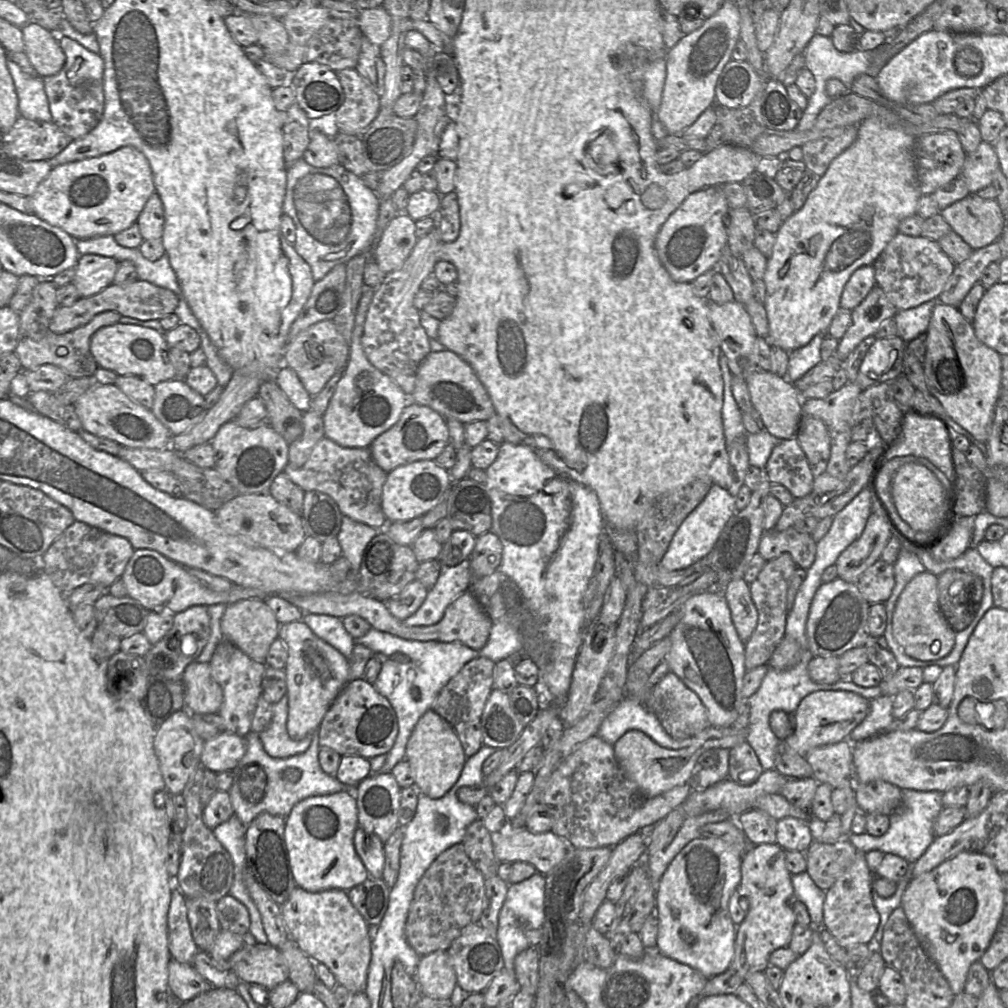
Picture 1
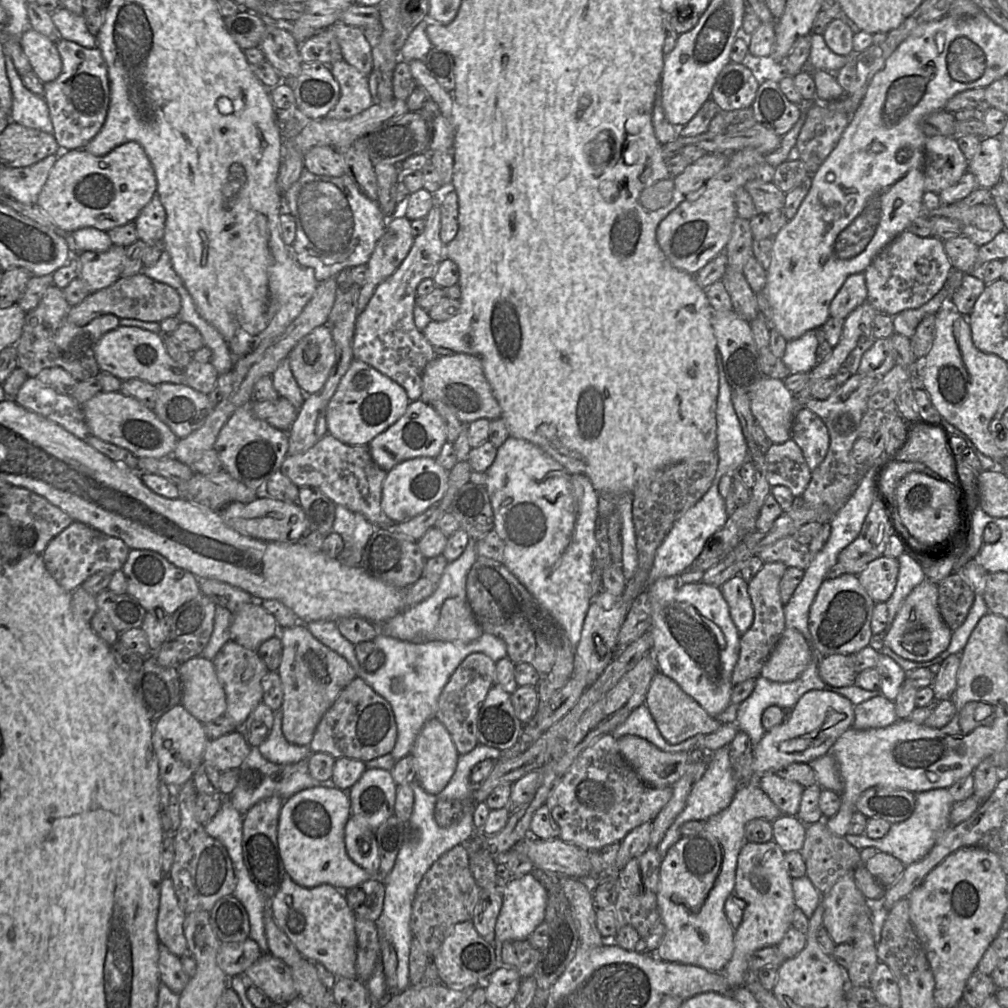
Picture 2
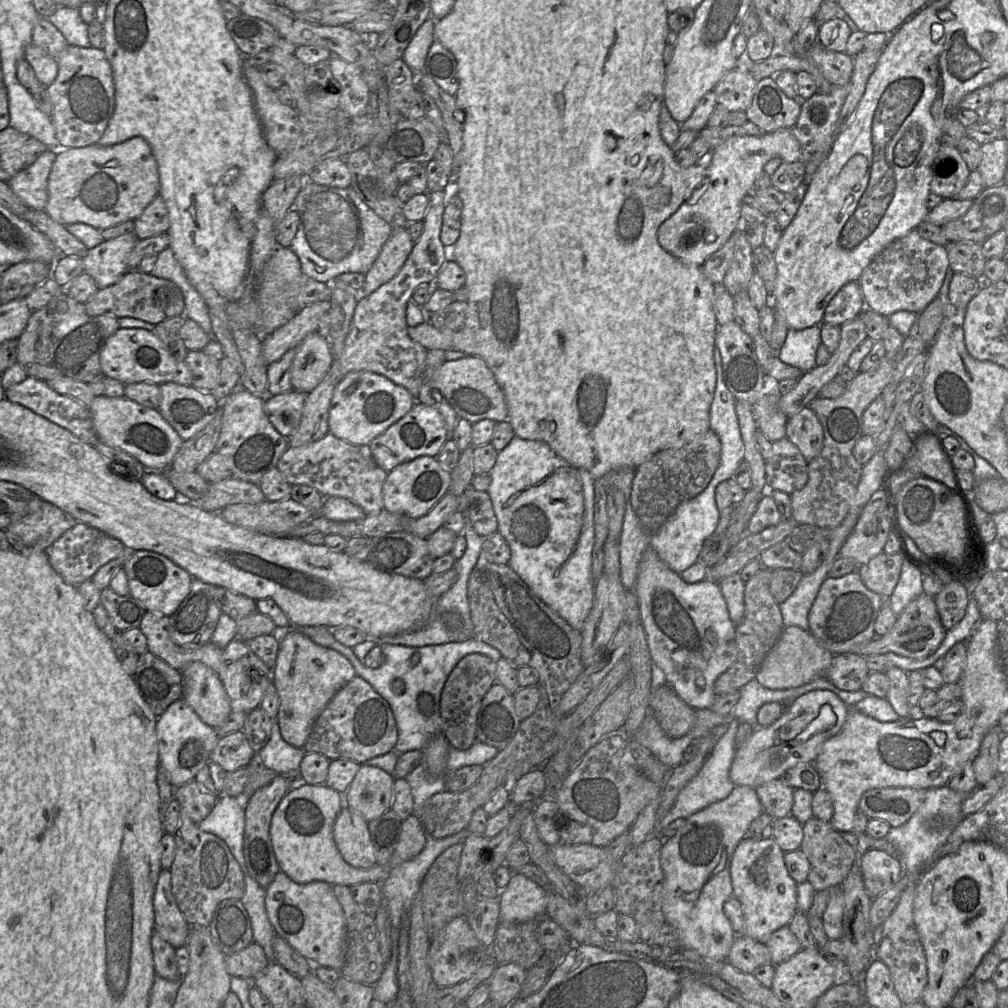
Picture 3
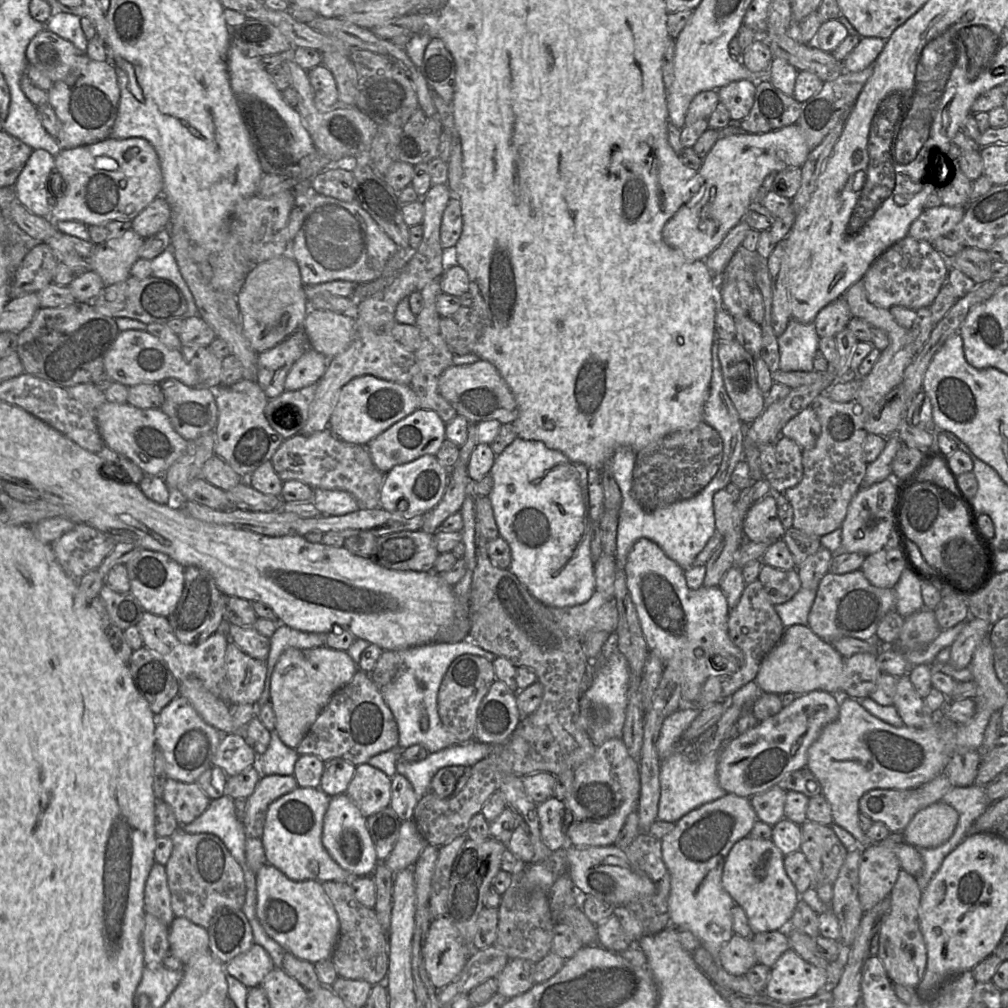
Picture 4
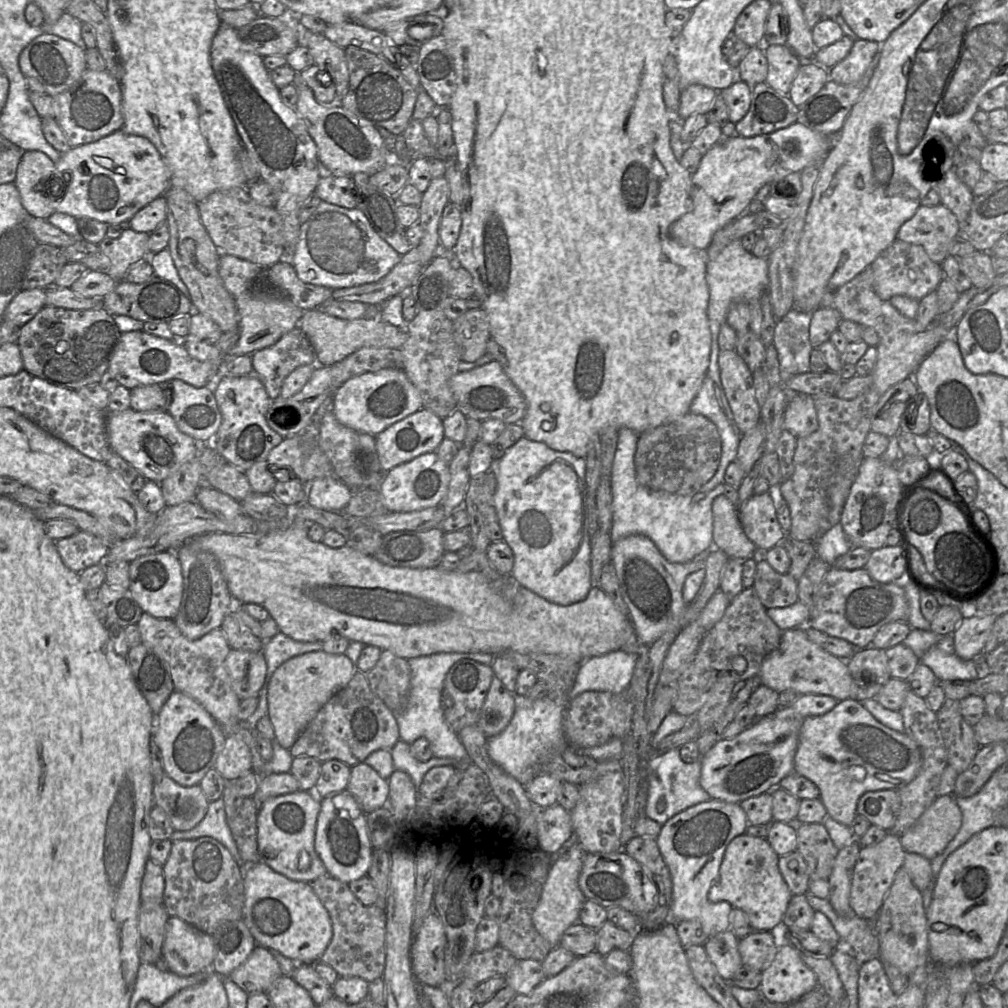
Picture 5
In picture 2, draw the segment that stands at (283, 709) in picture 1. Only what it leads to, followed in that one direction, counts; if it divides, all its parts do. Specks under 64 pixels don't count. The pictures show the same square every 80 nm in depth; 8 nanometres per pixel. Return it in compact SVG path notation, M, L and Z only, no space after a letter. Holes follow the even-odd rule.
M281 709L274 711L273 727L266 740L259 746L261 755L271 763L286 765L308 759L312 753L309 746L289 743L282 732Z

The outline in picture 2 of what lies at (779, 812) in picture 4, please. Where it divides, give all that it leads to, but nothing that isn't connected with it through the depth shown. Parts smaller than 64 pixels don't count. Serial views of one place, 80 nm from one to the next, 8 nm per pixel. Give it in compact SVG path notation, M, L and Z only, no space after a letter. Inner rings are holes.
M767 773L758 777L757 785L772 800L782 815L797 815L803 786L785 780L776 773Z

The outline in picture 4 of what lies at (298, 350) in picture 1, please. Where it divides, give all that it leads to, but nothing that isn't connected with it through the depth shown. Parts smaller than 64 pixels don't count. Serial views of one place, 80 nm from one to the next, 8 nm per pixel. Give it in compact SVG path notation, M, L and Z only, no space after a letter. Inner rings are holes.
M309 348L289 370L285 382L285 391L295 391L317 383L323 376L328 358Z

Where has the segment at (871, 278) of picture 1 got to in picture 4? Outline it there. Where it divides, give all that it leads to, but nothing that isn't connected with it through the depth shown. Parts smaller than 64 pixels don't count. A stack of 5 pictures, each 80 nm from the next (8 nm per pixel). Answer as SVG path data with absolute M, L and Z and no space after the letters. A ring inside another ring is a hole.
M843 296L833 300L823 307L814 319L818 337L835 337L847 326L851 317L849 306Z

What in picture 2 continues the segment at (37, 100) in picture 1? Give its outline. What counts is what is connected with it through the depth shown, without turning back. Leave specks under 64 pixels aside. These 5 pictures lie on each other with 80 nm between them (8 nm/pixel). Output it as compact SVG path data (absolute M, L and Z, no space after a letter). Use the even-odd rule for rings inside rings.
M5 54L5 67L12 92L10 121L53 134L53 124L44 96L36 95L24 86L9 54Z

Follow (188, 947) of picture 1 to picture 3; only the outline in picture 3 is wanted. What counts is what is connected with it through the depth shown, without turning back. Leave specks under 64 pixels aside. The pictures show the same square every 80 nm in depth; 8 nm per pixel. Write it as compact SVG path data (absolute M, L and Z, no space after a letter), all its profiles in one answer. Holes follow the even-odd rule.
M169 870L159 873L154 896L154 932L175 949L186 945L191 925L180 911L171 889Z

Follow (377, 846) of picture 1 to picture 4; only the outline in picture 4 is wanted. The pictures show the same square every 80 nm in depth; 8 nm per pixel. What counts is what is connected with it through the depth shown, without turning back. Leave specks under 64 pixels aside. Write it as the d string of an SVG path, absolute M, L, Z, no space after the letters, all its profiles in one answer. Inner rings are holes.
M346 793L330 799L323 819L322 843L337 864L357 877L371 876L379 862L366 826L366 818Z

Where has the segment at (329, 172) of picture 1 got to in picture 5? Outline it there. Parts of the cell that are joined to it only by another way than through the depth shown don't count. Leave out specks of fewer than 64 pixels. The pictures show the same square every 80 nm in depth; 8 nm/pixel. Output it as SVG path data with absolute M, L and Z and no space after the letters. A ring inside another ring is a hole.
M321 201L310 218L301 224L291 262L302 282L336 290L380 280L401 257L376 233L360 209Z

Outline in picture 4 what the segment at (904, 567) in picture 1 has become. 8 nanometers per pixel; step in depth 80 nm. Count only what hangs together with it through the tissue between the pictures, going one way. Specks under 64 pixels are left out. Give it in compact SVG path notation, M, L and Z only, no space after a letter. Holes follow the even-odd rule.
M905 566L894 587L896 595L895 611L903 618L925 608L922 599L922 577Z

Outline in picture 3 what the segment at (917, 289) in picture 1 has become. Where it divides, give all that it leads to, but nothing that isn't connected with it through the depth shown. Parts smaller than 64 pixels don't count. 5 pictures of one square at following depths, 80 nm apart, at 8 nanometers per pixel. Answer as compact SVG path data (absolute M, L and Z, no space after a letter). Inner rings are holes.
M913 229L884 248L863 271L858 282L866 308L885 317L905 310L922 313L938 296L950 269L947 247L935 244Z

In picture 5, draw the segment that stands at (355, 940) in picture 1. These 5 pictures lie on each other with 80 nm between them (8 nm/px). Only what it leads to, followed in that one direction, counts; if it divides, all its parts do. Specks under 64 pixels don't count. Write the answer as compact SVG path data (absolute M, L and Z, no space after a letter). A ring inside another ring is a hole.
M264 862L245 865L242 920L257 945L277 951L296 963L315 963L332 938L332 924L310 883L290 880Z

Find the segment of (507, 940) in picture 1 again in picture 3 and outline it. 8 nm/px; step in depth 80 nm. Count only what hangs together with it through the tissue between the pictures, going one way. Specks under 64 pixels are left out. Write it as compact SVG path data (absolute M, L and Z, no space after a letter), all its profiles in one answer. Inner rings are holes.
M512 873L510 882L500 891L500 921L527 922L546 915L547 893L540 885L520 873Z

